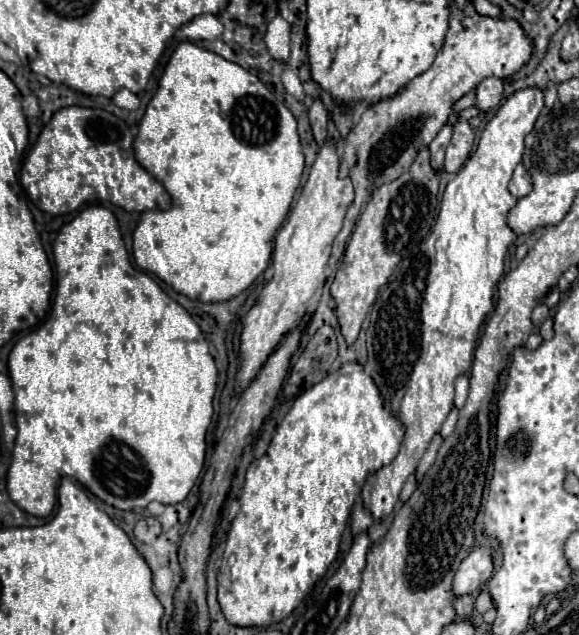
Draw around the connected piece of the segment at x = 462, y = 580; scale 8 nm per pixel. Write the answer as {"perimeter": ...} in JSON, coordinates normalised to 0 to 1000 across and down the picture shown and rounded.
{"perimeter":[[[820,863],[793,891],[782,910],[786,942],[800,935],[824,935],[827,926],[848,910],[851,885],[841,863]]]}

